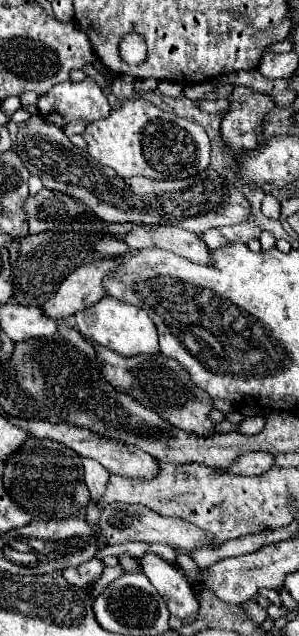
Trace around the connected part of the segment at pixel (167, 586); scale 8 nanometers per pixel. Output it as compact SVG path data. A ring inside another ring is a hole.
M145 553L141 557L143 573L153 583L157 593L165 599L171 617L175 619L189 619L195 617L199 611L199 601L191 583L165 559L157 557L155 553Z

